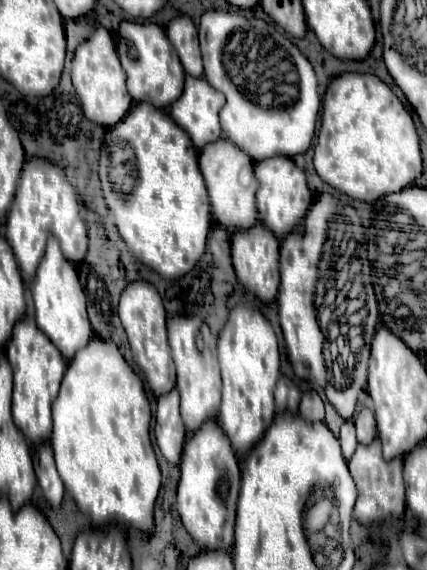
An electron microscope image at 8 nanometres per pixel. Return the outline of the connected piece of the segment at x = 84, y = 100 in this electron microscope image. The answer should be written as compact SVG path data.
M102 27L96 29L96 33L86 43L76 47L76 55L70 63L70 79L76 95L80 97L80 105L86 119L96 125L114 127L126 117L128 109L132 107L132 99L128 99L126 91L126 75L120 67L120 59L116 55L112 37Z

